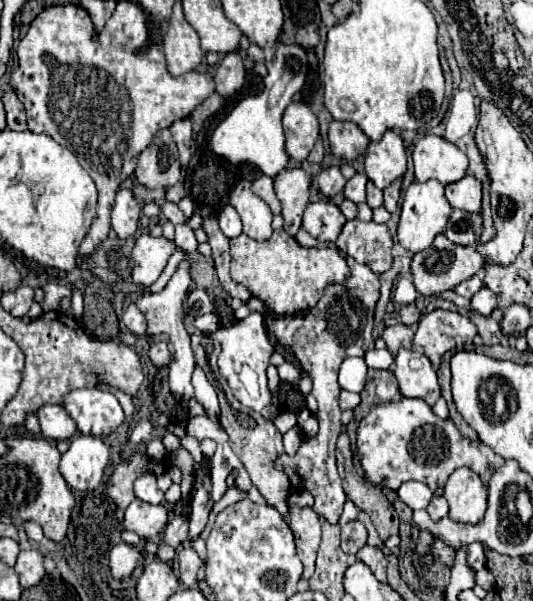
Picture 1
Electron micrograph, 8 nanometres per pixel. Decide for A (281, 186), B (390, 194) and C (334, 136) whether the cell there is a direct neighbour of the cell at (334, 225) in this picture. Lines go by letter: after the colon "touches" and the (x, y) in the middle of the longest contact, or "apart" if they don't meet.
A: touches (302, 214)
B: apart
C: apart

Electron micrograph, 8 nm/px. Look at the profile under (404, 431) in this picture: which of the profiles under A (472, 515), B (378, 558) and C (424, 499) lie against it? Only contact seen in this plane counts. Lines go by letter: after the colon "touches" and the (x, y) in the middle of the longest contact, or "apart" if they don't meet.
A: touches (472, 472)
B: apart
C: touches (417, 481)

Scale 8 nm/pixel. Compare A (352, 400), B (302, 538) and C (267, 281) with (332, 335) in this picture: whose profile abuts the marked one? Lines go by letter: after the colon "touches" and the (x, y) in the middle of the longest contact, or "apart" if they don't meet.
A: touches (338, 400)
B: touches (315, 511)
C: touches (327, 284)

